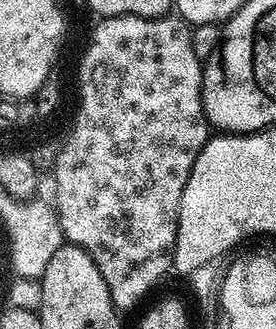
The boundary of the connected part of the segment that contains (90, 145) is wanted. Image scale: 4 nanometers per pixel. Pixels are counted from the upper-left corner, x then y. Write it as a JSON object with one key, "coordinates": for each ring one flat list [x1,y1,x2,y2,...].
{"coordinates":[[138,16,137,19,118,19,103,23,98,34,95,35,96,44,92,46,90,54,87,54,86,65,83,66,84,99,78,129,75,129,74,138,71,138,70,145,63,151,62,157,56,158,54,162,55,199,53,199,53,205,56,214,59,215,64,239,70,245,85,248,85,252,93,256,93,264,97,264,97,272,101,272,115,309,120,312,133,309,166,276,167,270,169,274,172,269,181,192,185,192,189,172,209,137,209,123,207,114,203,110,204,63,197,56,197,52,193,52,191,31,192,27,178,16,157,18]]}

